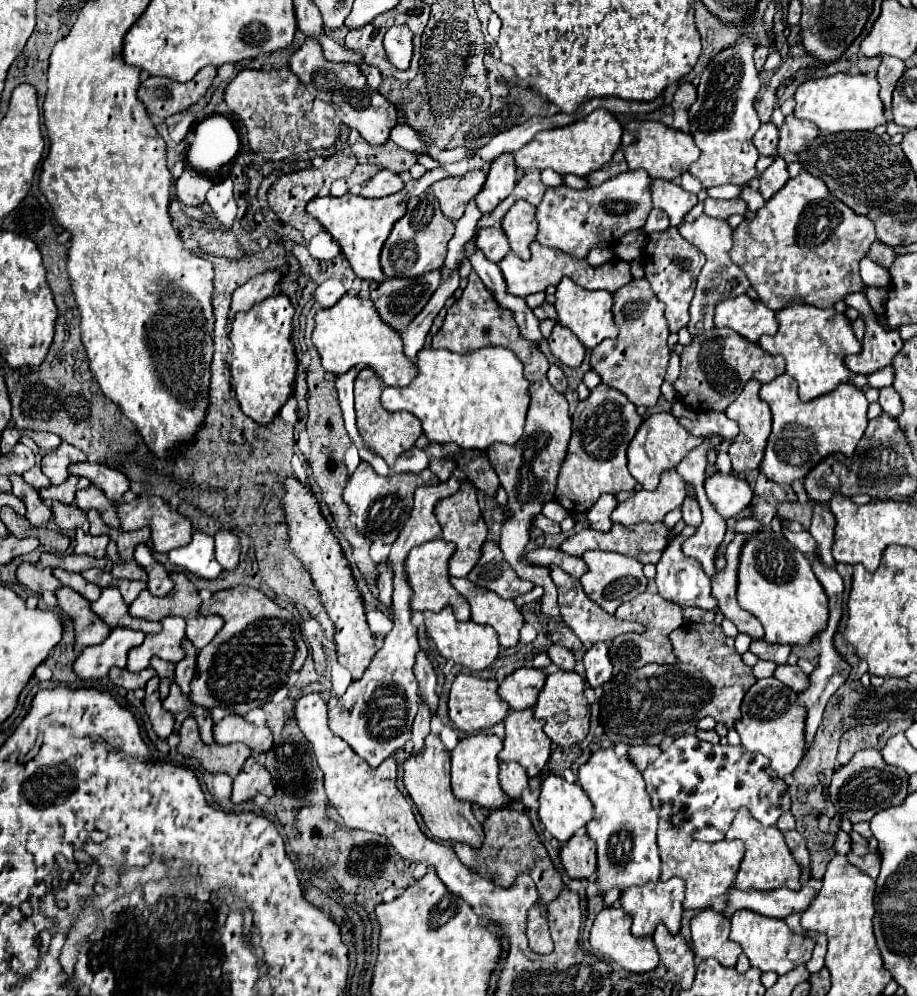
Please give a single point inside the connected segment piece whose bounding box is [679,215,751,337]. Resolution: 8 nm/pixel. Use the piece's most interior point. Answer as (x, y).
(720, 278)

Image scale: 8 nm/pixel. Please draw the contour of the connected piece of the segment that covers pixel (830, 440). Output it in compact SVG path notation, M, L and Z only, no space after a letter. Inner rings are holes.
M781 375L771 383L765 383L759 395L767 401L773 413L773 431L769 435L759 471L777 483L791 485L795 479L803 479L813 465L831 453L843 453L847 457L853 455L867 429L869 401L853 383L841 383L837 389L833 389L833 393L803 403L797 397L797 383L789 375Z

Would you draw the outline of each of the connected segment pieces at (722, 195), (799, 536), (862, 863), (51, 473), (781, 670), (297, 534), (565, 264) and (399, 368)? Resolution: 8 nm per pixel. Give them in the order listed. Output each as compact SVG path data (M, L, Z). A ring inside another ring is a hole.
M723 185L723 187L715 187L715 189L709 189L707 195L713 197L713 199L733 199L733 197L739 197L743 187L735 187L735 185Z
M783 525L781 531L783 531L783 535L787 537L787 541L791 541L801 553L805 553L805 555L813 555L813 553L815 553L815 541L813 541L813 537L811 537L809 531L793 533L787 525Z
M847 853L847 859L851 865L855 865L857 869L861 869L863 873L867 873L871 879L877 879L879 875L879 867L881 867L881 859L877 853L867 853L865 857L857 857L855 853Z
M61 443L55 451L47 453L41 459L41 469L51 479L53 485L61 485L69 477L67 467L71 463L79 463L79 461L85 461L83 451L79 451L77 447L73 447L69 443Z
M787 663L777 665L773 677L779 679L781 683L785 683L795 693L799 693L799 691L803 691L807 687L807 675L799 669L799 665L787 665Z
M295 477L285 479L283 507L285 507L285 521L289 525L289 549L311 571L313 583L317 585L317 591L321 593L321 601L327 607L331 621L335 623L337 659L343 667L351 671L353 679L359 679L363 671L369 667L369 661L373 653L377 651L377 647L375 647L375 637L371 635L367 619L365 619L365 609L363 609L361 595L357 591L349 561L345 559L337 537L333 535L327 521L323 519L315 495L307 487L303 487Z
M531 243L531 259L529 261L521 261L517 255L509 253L499 261L499 269L505 277L507 293L517 295L517 297L527 297L531 293L545 291L549 285L557 285L561 281L561 277L573 279L583 289L591 289L591 291L605 289L609 293L617 291L621 285L627 285L631 281L629 263L623 261L623 259L611 259L601 267L591 267L585 259L575 259L575 257L569 257L569 255L561 253L559 249L551 249L551 247L537 245L537 243Z
M345 293L333 307L319 311L315 315L313 345L321 355L323 369L335 375L343 375L351 367L363 365L371 367L385 381L385 385L391 387L405 387L417 375L417 369L403 355L399 333L395 333L379 319L369 299L359 299Z

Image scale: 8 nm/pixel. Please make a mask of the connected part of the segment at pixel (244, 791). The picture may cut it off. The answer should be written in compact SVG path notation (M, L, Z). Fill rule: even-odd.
M249 757L241 769L241 773L233 779L233 803L243 803L247 799L253 799L257 793L263 793L271 797L275 793L271 775L265 767L257 765L253 757Z

